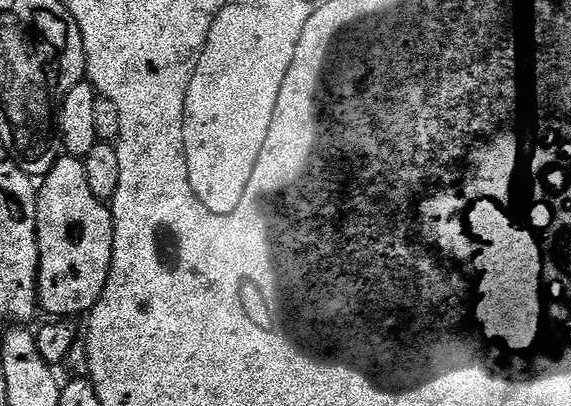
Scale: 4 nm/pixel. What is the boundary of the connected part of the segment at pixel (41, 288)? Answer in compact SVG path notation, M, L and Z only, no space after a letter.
M67 154L61 155L60 160L56 163L56 165L51 168L47 174L39 181L38 191L36 194L36 241L38 242L38 254L40 255L40 283L38 285L38 304L41 309L44 308L49 312L49 317L52 318L72 318L68 316L76 316L81 312L81 314L87 314L92 311L93 306L98 303L100 300L100 295L102 294L102 290L106 286L106 282L108 281L108 271L110 270L110 266L112 265L112 218L114 212L111 207L105 201L99 200L98 198L94 198L93 192L90 191L90 185L86 183L86 170L84 169L84 161L83 159L77 158L75 156L70 156Z

